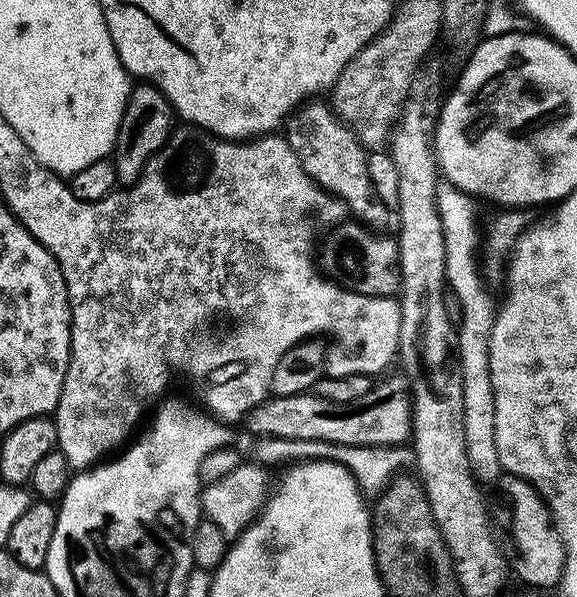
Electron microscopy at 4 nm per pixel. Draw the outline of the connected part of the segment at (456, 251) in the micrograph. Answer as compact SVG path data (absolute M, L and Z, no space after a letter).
M440 181L437 186L437 207L444 226L445 248L445 279L448 289L457 294L461 305L462 322L458 325L458 358L460 360L461 383L464 396L464 438L468 448L468 462L472 470L473 478L483 486L494 485L502 476L501 461L498 448L495 447L495 402L494 389L491 388L490 374L490 332L496 318L495 304L493 306L484 282L478 259L475 260L477 242L479 246L479 234L477 238L477 224L475 214L471 206L472 197L462 190L455 188L450 182Z

